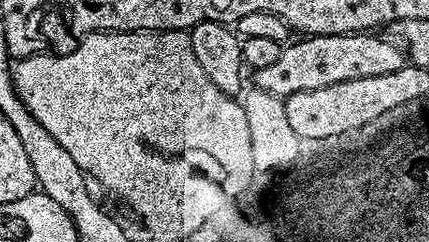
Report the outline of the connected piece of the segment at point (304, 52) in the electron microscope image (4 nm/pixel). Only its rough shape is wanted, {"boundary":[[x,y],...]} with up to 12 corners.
{"boundary":[[306,36],[255,84],[284,99],[407,64],[396,40]]}

